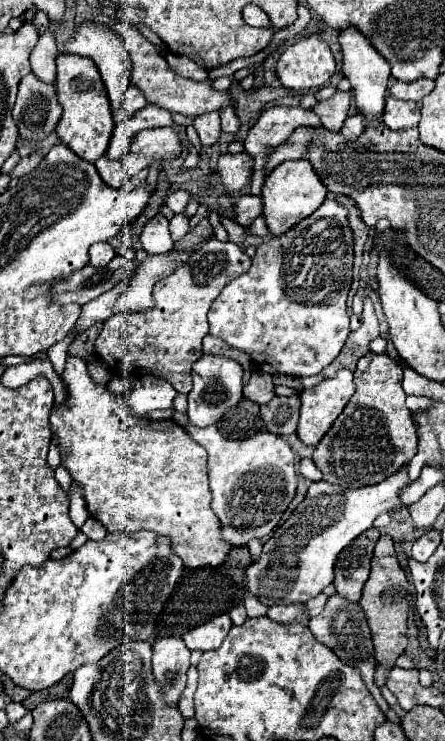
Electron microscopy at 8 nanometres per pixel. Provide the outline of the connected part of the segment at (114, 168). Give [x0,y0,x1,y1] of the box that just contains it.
[94,155,128,189]

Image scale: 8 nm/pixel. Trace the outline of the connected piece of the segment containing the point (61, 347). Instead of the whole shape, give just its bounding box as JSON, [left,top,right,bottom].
[48,337,72,375]

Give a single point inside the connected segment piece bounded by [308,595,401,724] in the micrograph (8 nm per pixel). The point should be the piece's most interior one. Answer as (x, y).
(342, 626)

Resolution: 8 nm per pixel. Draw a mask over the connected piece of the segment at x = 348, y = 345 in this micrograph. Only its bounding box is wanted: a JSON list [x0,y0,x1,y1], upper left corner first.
[302,299,380,387]

